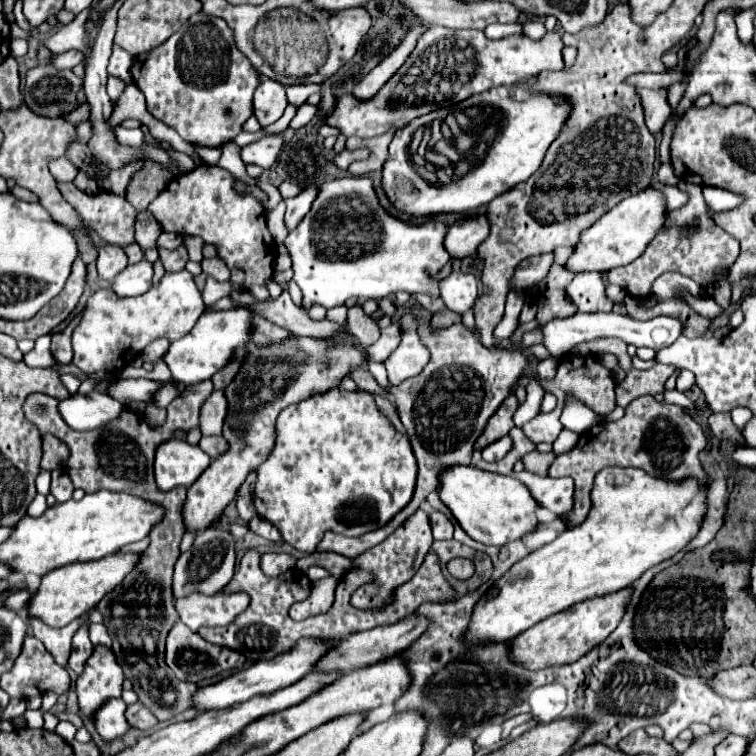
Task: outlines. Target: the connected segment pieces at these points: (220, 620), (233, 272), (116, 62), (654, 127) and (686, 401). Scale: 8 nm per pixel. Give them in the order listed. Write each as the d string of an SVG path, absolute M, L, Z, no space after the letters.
M218 592L214 596L186 596L182 600L176 600L176 612L180 620L196 632L202 626L226 626L238 616L246 606L250 604L250 598L244 594L224 594Z
M198 166L196 170L176 176L166 190L152 202L148 208L156 220L160 222L164 232L174 234L196 234L204 240L204 244L214 244L218 258L230 268L230 284L232 290L250 290L252 286L264 286L271 298L278 298L283 292L281 286L272 280L274 274L274 258L276 258L276 246L274 240L266 228L266 212L264 206L248 192L240 192L234 188L236 178L218 166Z
M112 48L108 76L114 76L114 78L122 80L124 84L132 84L130 66L132 66L132 56L128 52L122 52L122 48Z
M638 88L638 94L642 98L644 114L646 114L646 126L652 134L660 132L670 116L670 104L666 100L666 90L648 90Z
M676 389L665 390L663 392L664 400L666 402L677 404L682 408L688 409L690 411L701 411L702 409L698 407L695 402L691 401L683 392Z

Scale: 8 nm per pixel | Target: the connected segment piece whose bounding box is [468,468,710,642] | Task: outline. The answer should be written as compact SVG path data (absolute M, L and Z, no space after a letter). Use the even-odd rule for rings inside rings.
M603 468L597 473L591 491L592 506L586 516L586 520L572 528L562 532L554 542L534 550L520 562L516 562L494 586L488 598L482 596L476 604L472 622L470 622L470 640L510 640L516 638L520 632L532 628L540 620L558 614L566 608L570 608L576 602L604 596L616 590L622 590L630 586L634 580L638 580L648 568L672 558L682 548L688 546L688 542L700 532L704 514L708 510L708 482L700 482L698 478L690 476L684 480L666 480L646 474L638 468Z

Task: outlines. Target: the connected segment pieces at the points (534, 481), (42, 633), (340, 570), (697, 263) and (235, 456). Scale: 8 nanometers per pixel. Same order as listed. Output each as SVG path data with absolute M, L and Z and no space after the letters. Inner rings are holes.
M514 472L514 478L518 478L532 494L532 498L542 504L544 508L552 510L554 514L562 516L572 510L574 502L574 482L570 478L550 478L550 476L538 476L532 472Z
M88 614L80 616L78 620L74 620L72 624L64 626L64 628L50 628L38 618L30 618L28 622L30 622L30 628L32 628L32 634L48 648L48 652L54 656L54 660L60 666L66 666L68 664L68 656L70 656L72 638L78 632L78 628L82 624L86 624L86 620L88 620Z
M312 552L312 554L302 556L302 558L296 562L296 566L298 566L302 572L306 572L310 566L322 566L322 568L326 568L332 576L342 578L342 576L348 572L348 568L350 568L350 560L348 560L346 556L342 556L342 554L336 554L336 552Z
M688 184L688 186L682 186L682 190L688 190L688 196L690 196L688 204L680 210L670 212L666 220L666 228L662 228L656 240L650 242L650 248L646 248L646 252L638 260L620 268L612 268L608 272L608 282L618 284L626 294L632 294L636 298L650 296L652 282L660 274L670 270L690 276L696 282L700 282L702 288L706 288L712 282L716 268L732 266L734 260L738 258L738 250L740 250L738 242L730 234L726 234L722 228L718 228L716 222L708 216L702 188L698 184Z
M350 334L342 342L338 338L322 340L292 336L284 342L268 346L254 346L252 342L248 342L246 348L248 352L244 356L240 372L224 388L228 414L224 420L222 436L228 442L228 450L212 460L212 464L188 488L184 508L188 530L208 528L210 522L216 520L234 500L236 490L246 480L246 476L254 472L264 458L268 458L276 442L276 418L286 406L336 388L342 378L348 378L354 368L362 366L368 360L368 356L358 350Z

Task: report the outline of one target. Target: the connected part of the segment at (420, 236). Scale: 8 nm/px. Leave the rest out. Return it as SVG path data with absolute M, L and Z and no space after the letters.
M368 176L354 178L336 178L320 186L320 194L314 200L306 218L290 232L284 246L290 252L294 280L298 282L304 294L304 308L310 304L322 304L324 308L342 306L348 298L358 296L362 300L386 298L394 292L426 292L438 294L438 286L432 280L434 274L450 260L450 254L444 248L444 236L448 226L440 220L428 220L424 224L410 224L400 218L390 216L378 202L374 184Z

